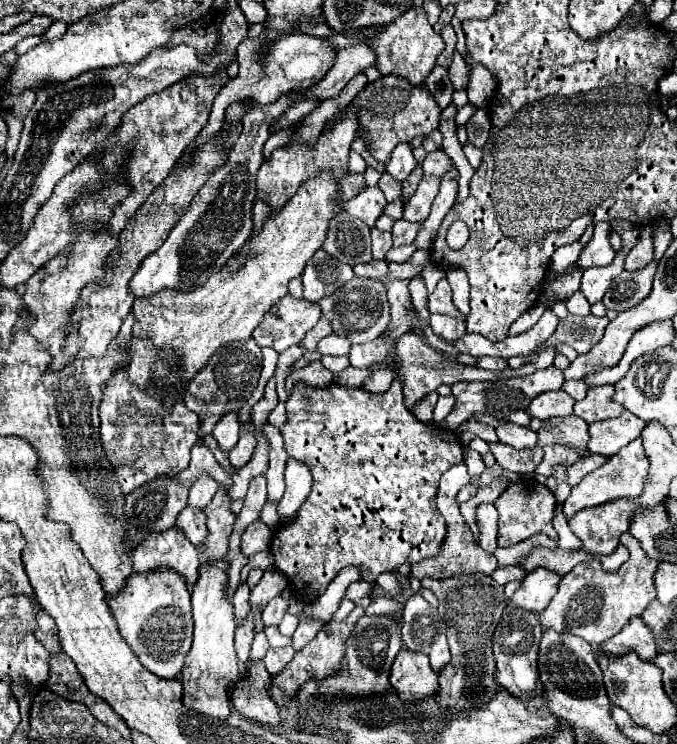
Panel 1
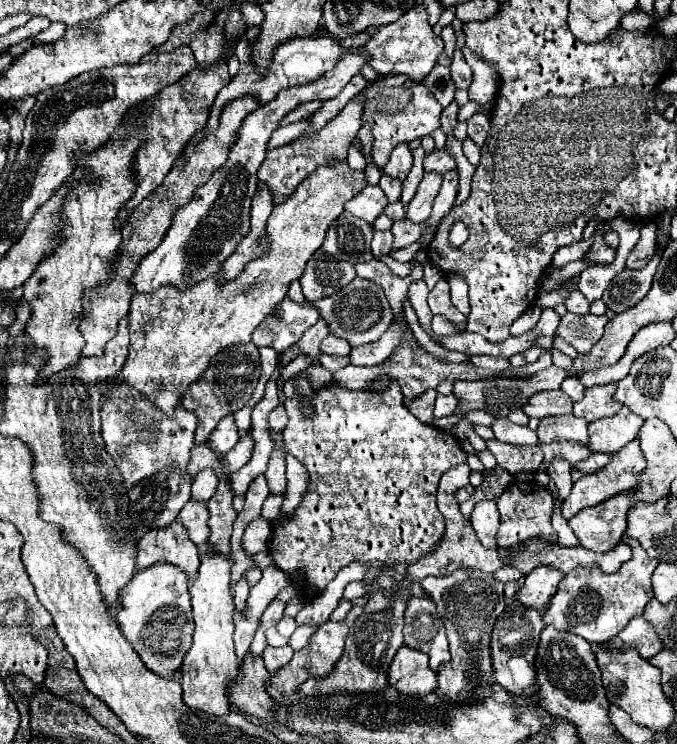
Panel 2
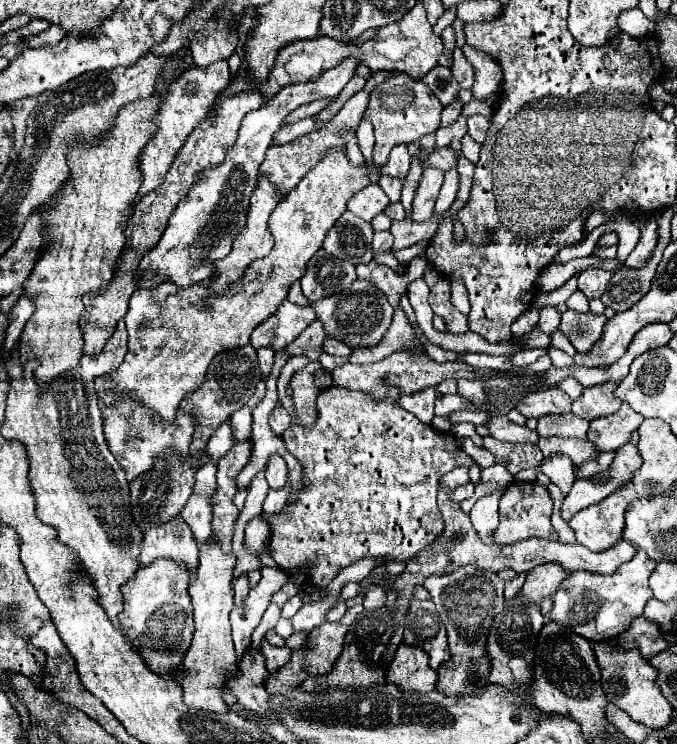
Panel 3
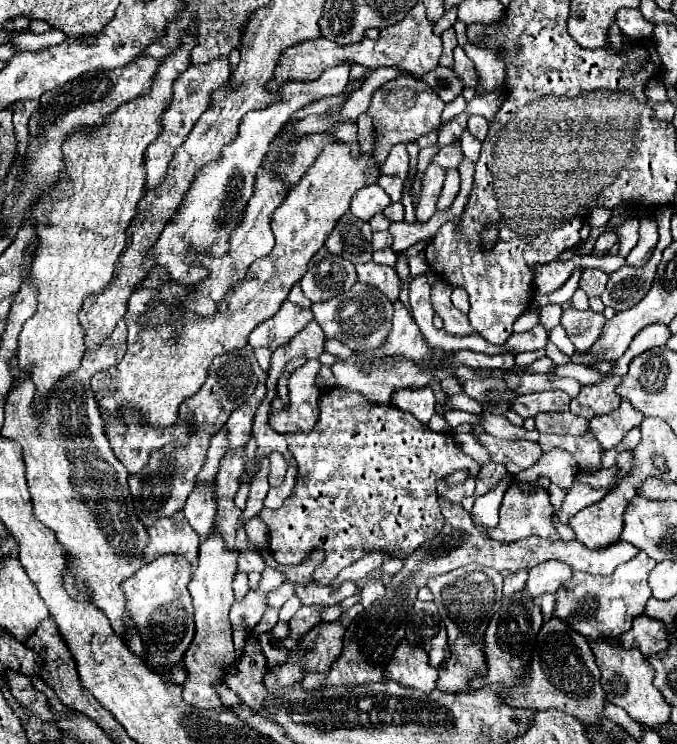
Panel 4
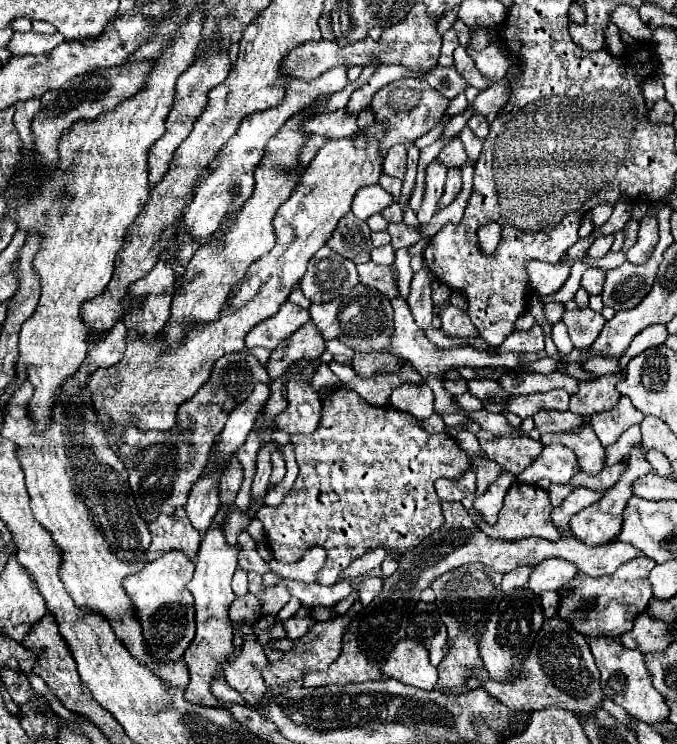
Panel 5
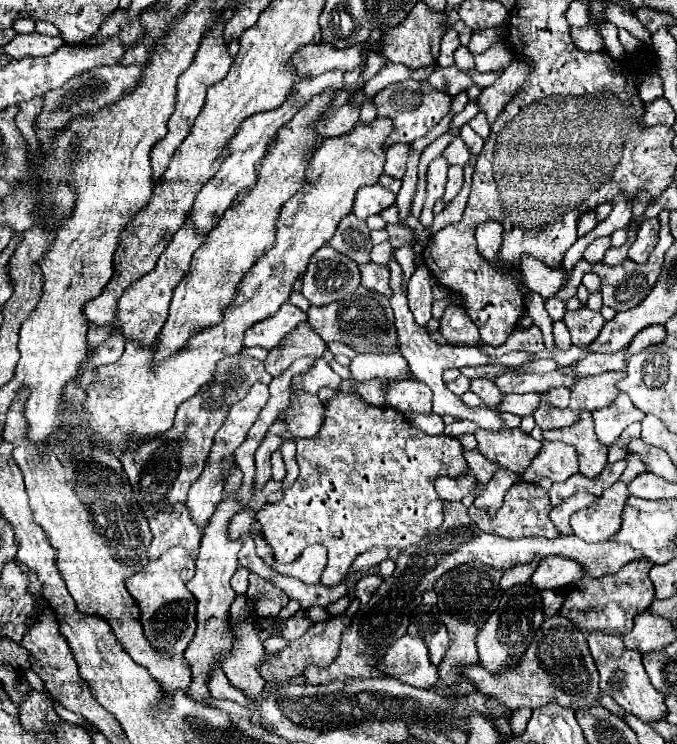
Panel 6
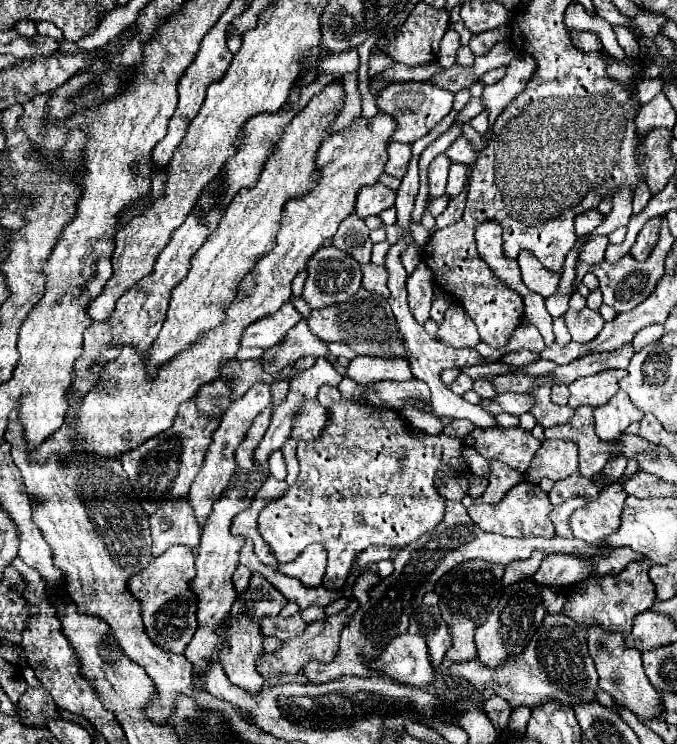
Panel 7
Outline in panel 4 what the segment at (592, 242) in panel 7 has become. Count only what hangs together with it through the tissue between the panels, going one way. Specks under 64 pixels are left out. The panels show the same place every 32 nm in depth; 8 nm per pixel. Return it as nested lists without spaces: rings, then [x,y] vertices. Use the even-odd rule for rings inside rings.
[[[604,232],[592,248],[592,256],[604,256],[616,244],[616,232]]]

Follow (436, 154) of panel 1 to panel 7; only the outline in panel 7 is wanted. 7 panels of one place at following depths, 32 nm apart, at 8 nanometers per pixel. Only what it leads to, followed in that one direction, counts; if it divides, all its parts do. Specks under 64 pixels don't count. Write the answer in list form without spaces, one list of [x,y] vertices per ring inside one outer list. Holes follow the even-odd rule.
[[[460,136],[444,154],[446,154],[452,162],[462,162],[462,164],[468,164],[468,166],[474,164],[474,160],[476,160],[476,156],[478,156],[474,144],[468,142],[464,136]]]

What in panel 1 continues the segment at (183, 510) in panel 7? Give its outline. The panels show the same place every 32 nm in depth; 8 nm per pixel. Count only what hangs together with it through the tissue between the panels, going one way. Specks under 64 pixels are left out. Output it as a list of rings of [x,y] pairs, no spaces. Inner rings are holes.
[[[176,526],[166,532],[152,532],[134,550],[134,570],[146,572],[156,566],[170,566],[180,572],[188,584],[194,584],[200,566],[200,552]]]

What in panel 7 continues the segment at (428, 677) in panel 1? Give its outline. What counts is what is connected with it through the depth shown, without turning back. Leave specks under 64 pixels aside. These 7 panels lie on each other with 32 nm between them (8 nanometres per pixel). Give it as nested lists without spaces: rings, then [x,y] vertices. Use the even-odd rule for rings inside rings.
[[[408,632],[392,638],[378,658],[368,660],[368,668],[410,686],[428,686],[436,680],[424,638]]]

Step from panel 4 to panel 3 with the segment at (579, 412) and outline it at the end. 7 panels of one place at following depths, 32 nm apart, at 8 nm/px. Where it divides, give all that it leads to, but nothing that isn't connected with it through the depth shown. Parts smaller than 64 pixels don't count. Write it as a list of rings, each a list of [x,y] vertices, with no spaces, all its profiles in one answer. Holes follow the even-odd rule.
[[[608,380],[598,386],[584,388],[582,396],[572,402],[572,414],[584,420],[594,420],[600,416],[614,414],[622,404],[614,394],[616,386],[618,386],[618,380]]]

